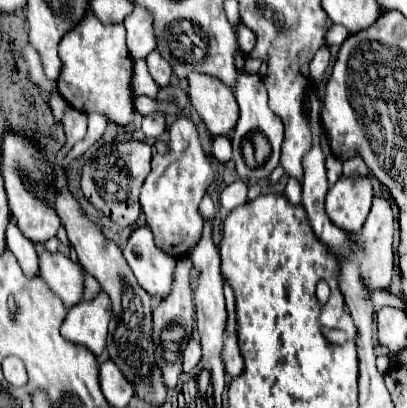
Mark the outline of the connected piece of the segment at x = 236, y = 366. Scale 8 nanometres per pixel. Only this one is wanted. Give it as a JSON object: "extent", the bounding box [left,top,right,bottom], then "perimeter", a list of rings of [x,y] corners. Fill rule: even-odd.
{"extent":[222,286,242,378],"perimeter":[[[224,286],[226,296],[226,330],[224,330],[224,348],[222,348],[222,364],[226,368],[226,374],[236,378],[242,372],[242,356],[238,352],[238,340],[236,340],[236,308],[234,308],[234,292],[230,292],[230,286]]]}

